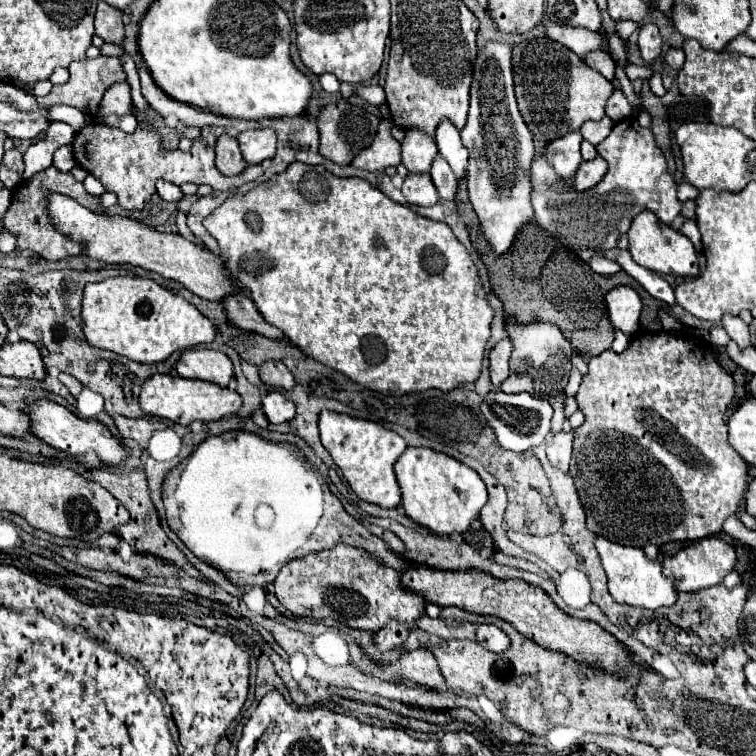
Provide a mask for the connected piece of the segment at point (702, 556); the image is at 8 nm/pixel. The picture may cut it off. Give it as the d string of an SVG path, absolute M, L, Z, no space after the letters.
M716 536L696 540L692 544L688 544L686 548L682 548L678 554L664 558L664 572L678 578L678 590L680 592L694 592L694 590L700 590L700 588L716 586L718 582L722 582L722 578L728 572L734 570L734 566L736 566L734 548L728 542L724 542Z

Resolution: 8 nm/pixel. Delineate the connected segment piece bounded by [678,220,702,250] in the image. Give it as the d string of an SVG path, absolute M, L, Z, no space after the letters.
M686 220L678 232L680 232L680 234L684 234L684 236L694 244L694 248L696 248L696 250L702 250L700 232L698 232L698 226L696 226L696 222L694 222L694 220Z

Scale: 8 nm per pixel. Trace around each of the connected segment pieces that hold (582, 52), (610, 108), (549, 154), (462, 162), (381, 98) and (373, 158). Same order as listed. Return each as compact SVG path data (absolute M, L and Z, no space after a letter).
M544 20L544 34L564 44L580 58L584 58L592 50L600 50L600 44L604 40L598 32L590 32L586 28L574 28L574 26L560 26L550 20Z
M614 90L614 94L610 96L610 100L606 104L606 116L612 122L618 122L618 120L624 120L624 118L632 116L632 106L626 100L626 96L622 94L622 90Z
M570 132L558 140L554 140L548 150L546 150L546 158L548 162L554 166L556 174L560 178L566 176L574 176L578 172L578 166L582 162L580 156L580 144L582 144L582 134L580 132Z
M442 120L436 128L434 140L436 140L438 152L448 160L448 164L456 172L456 176L462 178L466 174L468 150L464 148L464 144L460 140L460 130L456 130L456 126L450 124L450 120Z
M360 84L356 88L356 94L374 106L380 106L382 102L386 102L386 94L384 94L382 86L362 86Z
M382 120L374 142L352 160L352 166L370 170L370 172L378 172L388 166L400 164L400 142L396 142L392 138L390 126L392 126L390 120Z

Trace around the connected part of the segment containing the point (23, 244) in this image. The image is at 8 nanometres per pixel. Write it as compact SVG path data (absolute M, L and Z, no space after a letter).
M50 166L48 170L44 172L38 172L36 176L32 176L26 186L22 188L16 188L14 190L14 196L12 196L12 204L10 208L6 210L6 216L4 216L4 228L12 234L16 234L18 238L18 250L30 250L30 252L36 252L38 256L42 256L44 260L62 260L66 256L78 256L82 254L82 246L80 242L76 240L70 240L68 236L64 236L62 232L58 232L46 212L46 206L48 206L48 200L46 196L52 194L52 192L58 192L58 194L64 194L68 198L74 198L76 202L80 202L82 206L86 206L88 210L92 212L104 212L104 208L100 206L100 198L98 196L92 196L88 194L84 188L82 182L76 182L74 176L68 176L60 170L56 170L54 166Z

